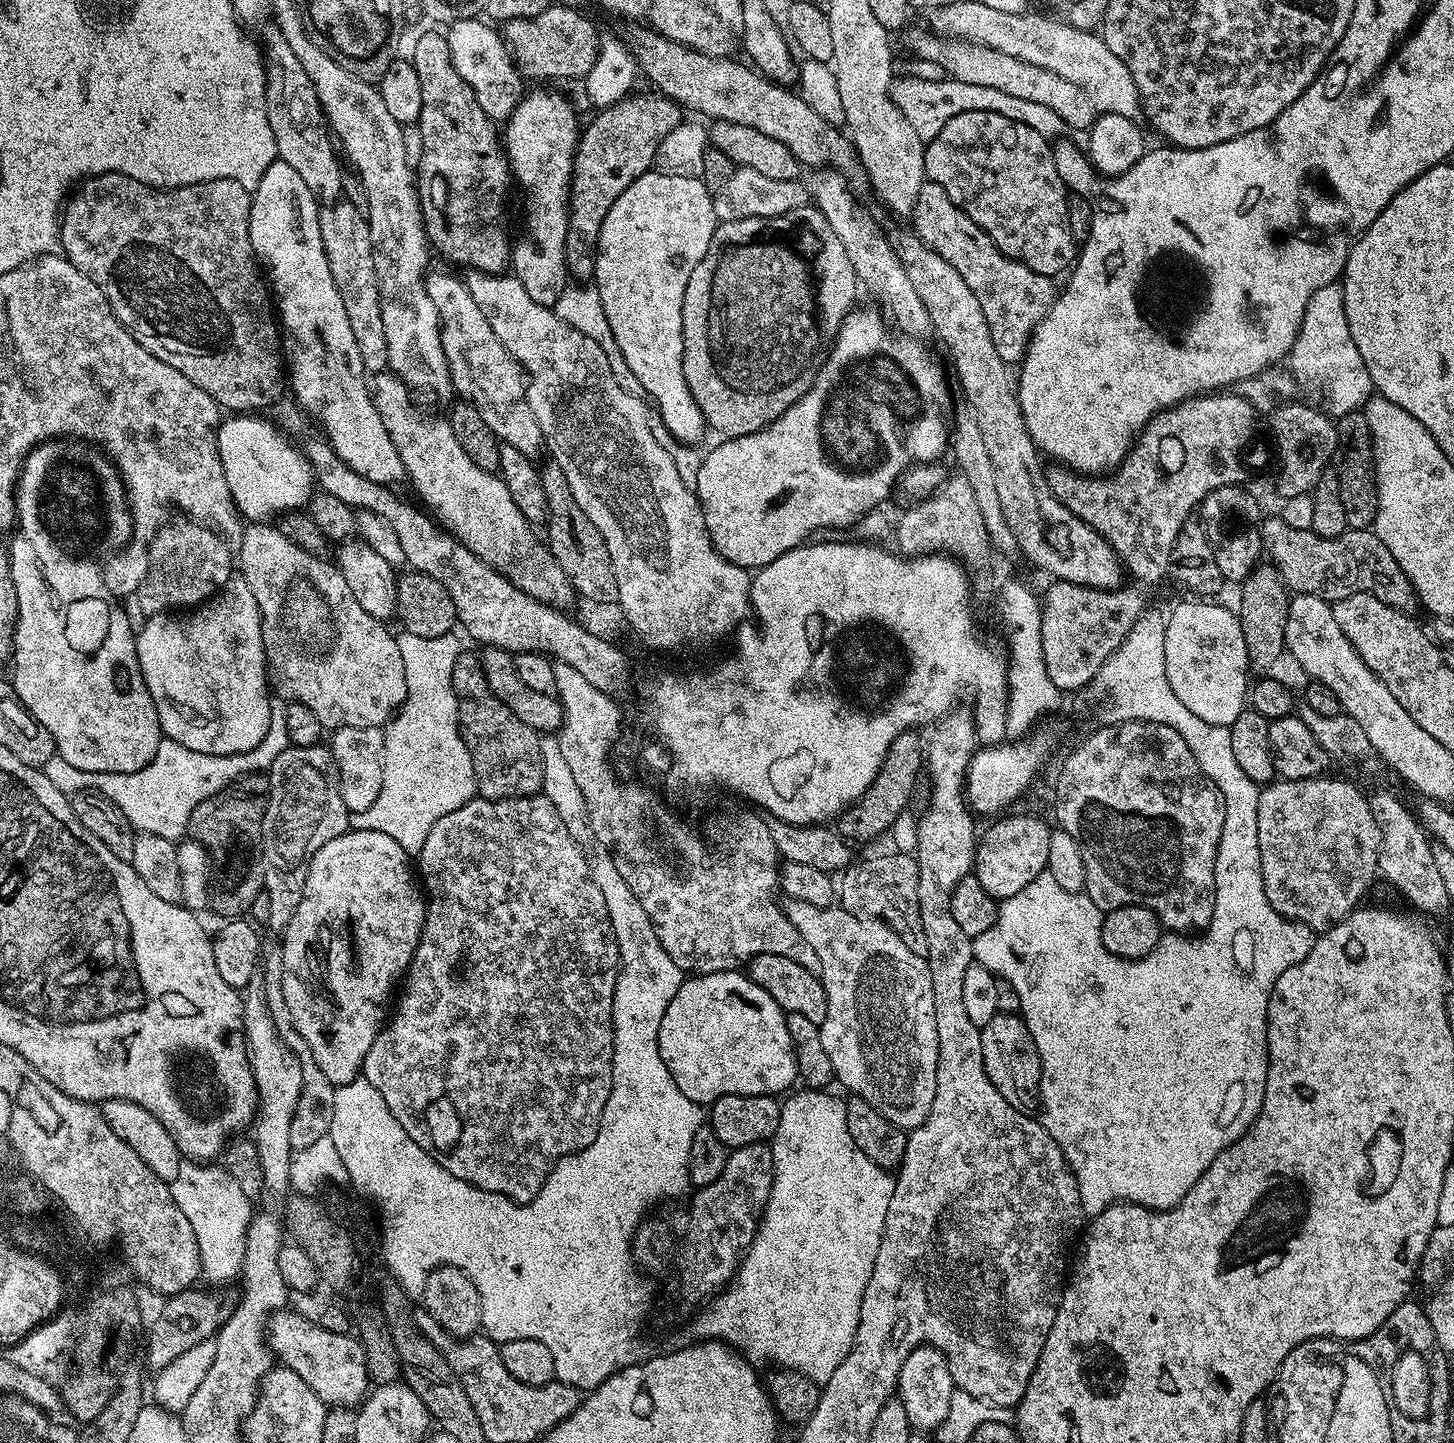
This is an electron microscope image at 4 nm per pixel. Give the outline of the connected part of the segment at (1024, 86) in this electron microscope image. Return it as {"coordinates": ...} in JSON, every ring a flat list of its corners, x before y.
{"coordinates":[[923,30,912,40,911,55,918,59,930,59,944,66,949,77,958,82,970,82,971,85,992,86,997,90,1005,91,1017,98,1026,98,1027,101,1038,102,1054,110,1065,126,1069,129,1083,128,1088,130,1098,117,1094,102,1086,98,1074,82,1066,82,1058,74,1050,74,1050,70,1042,70,1038,66,1030,66,1010,54,1002,54,993,48,981,44,971,44,968,40,953,40,951,36,940,36,931,30]]}

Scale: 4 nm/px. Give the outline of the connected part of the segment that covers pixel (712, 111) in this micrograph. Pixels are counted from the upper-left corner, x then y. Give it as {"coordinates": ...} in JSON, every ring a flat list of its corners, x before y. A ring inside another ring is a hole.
{"coordinates":[[643,27,630,39,630,47,639,71,648,75,652,83,649,85,655,91,669,96,685,109,697,108,702,115,708,116,709,121,738,122,738,126,754,126,754,130,762,130,762,134,782,142,801,165,820,164,831,158,836,136,828,132,832,131,829,123,820,119,799,91,769,80,755,67,739,64,736,58,702,54,667,40,651,27]]}

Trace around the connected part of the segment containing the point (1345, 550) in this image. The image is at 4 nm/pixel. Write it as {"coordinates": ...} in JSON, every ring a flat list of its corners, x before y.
{"coordinates":[[1273,514,1262,524,1262,548,1293,593,1335,602,1359,592,1369,592,1399,612,1412,614,1418,608,1418,597,1410,578,1406,578,1402,566,1398,566,1394,554,1386,550,1375,531,1354,528,1336,538,1322,538,1311,528,1294,529,1279,514]]}

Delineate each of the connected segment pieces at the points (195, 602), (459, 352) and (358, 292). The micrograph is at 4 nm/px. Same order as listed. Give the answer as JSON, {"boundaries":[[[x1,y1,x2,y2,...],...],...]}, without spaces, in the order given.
{"boundaries":[[[169,523,160,528,147,545,149,570,135,593,147,617,199,606,211,600,234,574,234,556,228,553,229,545,221,533,206,523,189,523]],[[448,272,427,273,424,285,438,306,440,315,440,337,442,350,446,354,448,372,452,376,452,387,461,401,473,404,482,414,486,426,494,430,494,434,503,443,522,450,522,454,530,457,545,447,544,435,538,426,538,418,534,418,534,410,530,410,526,376,520,364,498,342,498,334,490,330,490,322,486,322,486,314,478,310,478,302,470,294,467,283]],[[341,198,321,207,320,229,326,262,330,262,334,286,338,286,338,294,342,294,342,306,346,306,346,318,350,318,350,330,354,330,354,342,358,342,358,354,362,354,365,373,385,371,388,368,388,343,386,330,382,328,382,306,367,215]]]}

